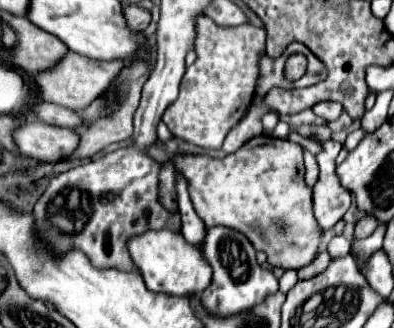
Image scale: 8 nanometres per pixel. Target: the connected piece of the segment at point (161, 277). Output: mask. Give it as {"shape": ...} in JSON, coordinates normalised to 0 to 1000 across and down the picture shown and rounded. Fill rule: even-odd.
{"shape":[[[378,701],[348,713],[322,744],[338,805],[353,817],[373,878],[383,890],[419,890],[439,902],[480,902],[515,890],[536,866],[536,811],[515,793],[500,750],[470,738],[459,713],[414,701]]]}

